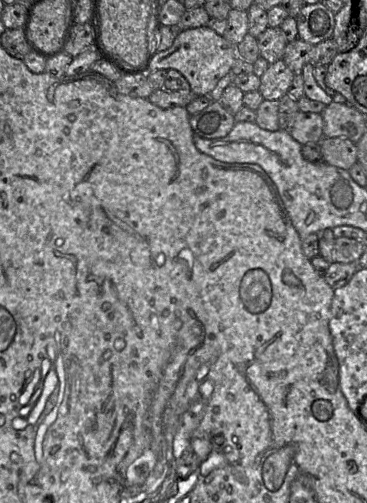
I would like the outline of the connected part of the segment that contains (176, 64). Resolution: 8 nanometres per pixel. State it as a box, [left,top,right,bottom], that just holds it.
[146,26,238,96]

